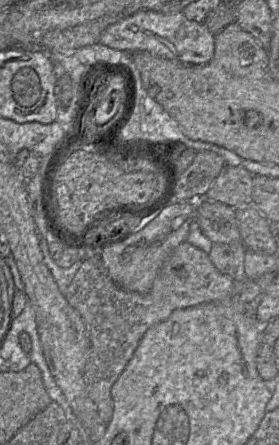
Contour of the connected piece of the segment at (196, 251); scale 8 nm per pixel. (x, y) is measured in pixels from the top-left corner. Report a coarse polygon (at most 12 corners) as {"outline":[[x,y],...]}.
{"outline":[[184,241],[148,293],[115,284],[99,251],[65,296],[89,349],[83,377],[101,419],[151,326],[230,300],[238,284]]}

